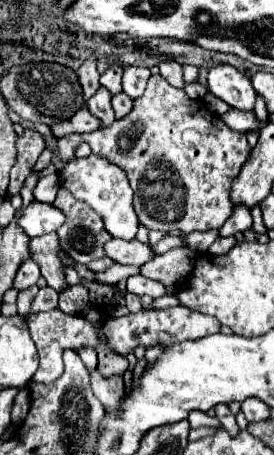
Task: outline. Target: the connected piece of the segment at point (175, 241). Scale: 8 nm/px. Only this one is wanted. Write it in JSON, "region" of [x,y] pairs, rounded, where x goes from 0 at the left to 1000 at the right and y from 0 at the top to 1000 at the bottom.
{"region":[[[609,519],[609,523],[595,523],[573,541],[558,541],[566,545],[566,554],[573,558],[595,558],[595,554],[617,554],[617,549],[631,549],[631,545],[675,545],[682,536],[675,536],[675,527],[661,523],[661,519]]]}

